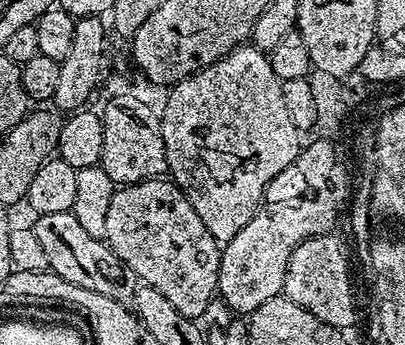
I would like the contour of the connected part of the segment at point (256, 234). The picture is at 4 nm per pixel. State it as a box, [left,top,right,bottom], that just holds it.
[218,137,350,317]

